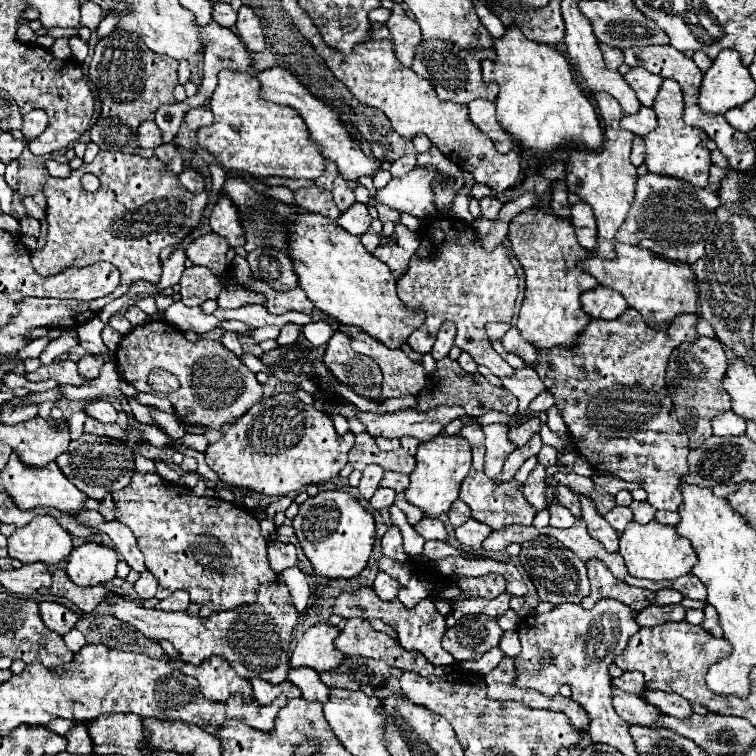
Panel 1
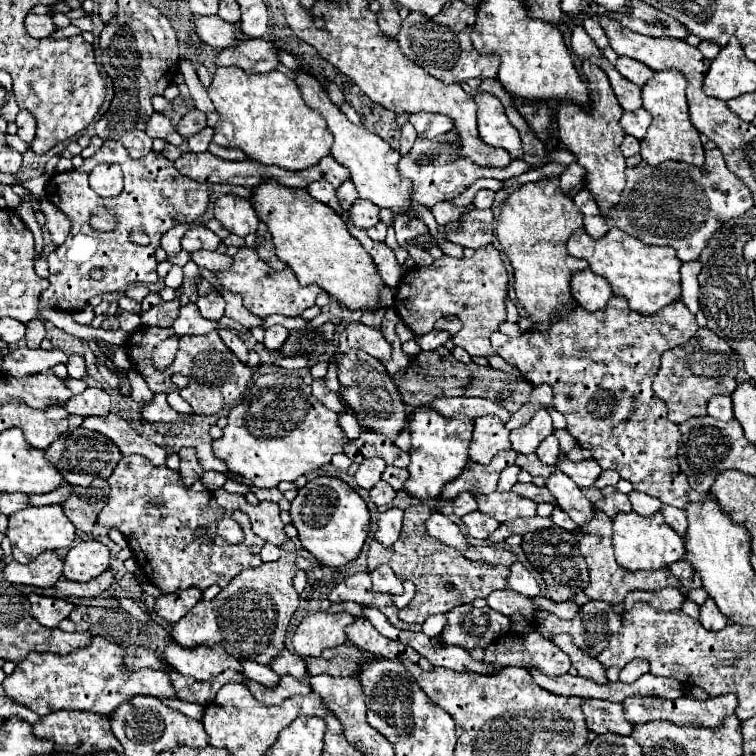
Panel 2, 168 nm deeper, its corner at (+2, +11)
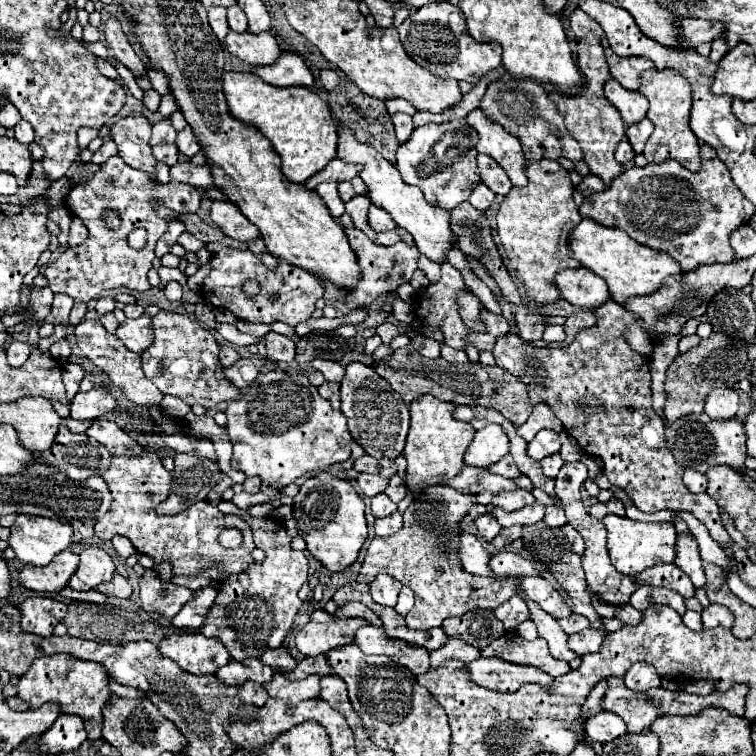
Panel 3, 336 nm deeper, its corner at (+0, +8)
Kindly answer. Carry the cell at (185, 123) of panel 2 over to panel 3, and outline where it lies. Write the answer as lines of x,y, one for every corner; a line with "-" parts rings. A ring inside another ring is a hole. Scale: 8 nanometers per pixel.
187,125
183,131
177,133
177,141
175,141
177,149
185,155
185,157
193,157
197,151
201,151
201,145
199,145
199,139
195,135
195,131

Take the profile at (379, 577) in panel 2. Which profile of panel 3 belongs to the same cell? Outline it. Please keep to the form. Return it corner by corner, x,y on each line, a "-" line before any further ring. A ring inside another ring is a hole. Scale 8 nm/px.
381,573
381,575
375,577
375,581
369,587
371,587
371,597
373,597
375,603
387,605
387,607
395,607
399,591
401,591
403,585
397,579
393,579
391,575

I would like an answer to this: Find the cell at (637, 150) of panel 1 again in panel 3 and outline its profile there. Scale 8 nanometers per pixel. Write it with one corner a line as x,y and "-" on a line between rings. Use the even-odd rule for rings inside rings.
623,139
623,141
619,143
619,147
617,147
617,151
615,151
615,159
617,159
619,163
627,163
627,161
635,159
633,147
631,147
631,143
629,143
627,139

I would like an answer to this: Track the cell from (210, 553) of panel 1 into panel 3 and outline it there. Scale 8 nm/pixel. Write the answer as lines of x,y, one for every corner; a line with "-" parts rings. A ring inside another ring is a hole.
155,453
139,455
133,459
113,457
111,467
107,469
107,473
103,473
103,479
113,493
113,503
109,511
95,523
95,535
99,539
111,541
115,535
125,535
127,539
131,539
133,547
139,553
149,555
155,565
169,563
173,575
205,575
213,583
223,583
255,563
255,559
251,557
255,543
249,523
237,515
221,513
209,501
199,501
171,517
155,515
155,507
163,499
167,499
171,485
171,473
161,465
161,459
-
223,527
241,529
243,545
237,549
221,547
217,537

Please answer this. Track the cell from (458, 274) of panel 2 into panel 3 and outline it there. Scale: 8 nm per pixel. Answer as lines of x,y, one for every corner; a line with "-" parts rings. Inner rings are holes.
443,263
441,265
441,279
437,283
429,283
423,291
419,291
413,299
413,313
415,313
415,319
425,323
425,325
433,325
433,327
439,327
441,333
443,333
443,341
453,347
453,349
465,349
467,345
475,347
477,351
493,351
495,347
495,341
503,335
509,333
509,321
503,317
503,315
497,315
497,313
491,313
487,307
481,307
481,323
483,323
483,329
471,329
465,325
465,321
461,319
459,315
459,305
457,305
457,297
461,293
469,293
469,287
465,285
465,279
463,279
463,273
459,269
455,269
453,265
449,263

